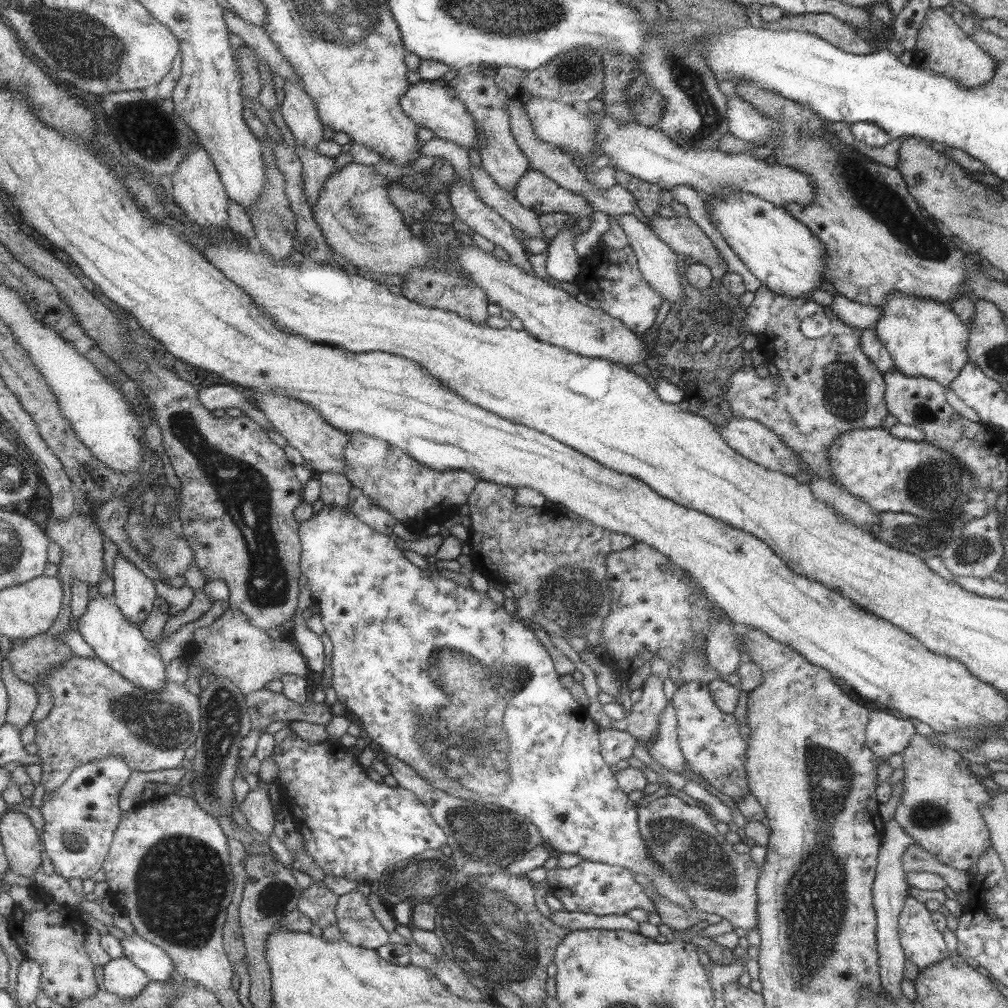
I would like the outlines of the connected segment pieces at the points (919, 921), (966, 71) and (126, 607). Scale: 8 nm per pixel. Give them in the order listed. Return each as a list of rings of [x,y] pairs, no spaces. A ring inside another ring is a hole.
[[[909,895],[899,912],[897,930],[904,958],[915,964],[918,970],[926,969],[950,955],[944,938],[931,920],[931,912]]]
[[[933,7],[927,9],[917,31],[913,63],[922,69],[954,78],[965,87],[976,87],[991,80],[997,65],[985,51],[976,46],[976,42],[959,30],[949,14],[945,14],[942,8]]]
[[[118,553],[113,567],[113,601],[133,625],[141,628],[154,609],[158,590],[136,564]]]

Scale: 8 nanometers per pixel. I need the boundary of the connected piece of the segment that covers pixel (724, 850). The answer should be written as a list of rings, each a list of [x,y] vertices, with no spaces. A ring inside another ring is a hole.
[[[670,794],[645,807],[638,807],[638,826],[650,857],[672,876],[674,883],[694,902],[693,906],[699,911],[725,918],[732,928],[752,929],[756,926],[755,889],[760,870],[748,854],[737,854],[733,850],[715,829],[714,822],[701,807],[687,805]]]

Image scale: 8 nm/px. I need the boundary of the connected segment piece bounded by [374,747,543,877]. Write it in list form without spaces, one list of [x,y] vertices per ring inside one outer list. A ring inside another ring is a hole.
[[[374,747],[376,760],[387,765],[389,774],[397,781],[397,786],[412,791],[426,807],[437,826],[447,835],[446,845],[452,850],[450,857],[460,877],[483,875],[505,869],[509,863],[519,860],[534,846],[542,845],[537,828],[522,816],[495,804],[475,804],[475,801],[449,796],[442,790],[426,784],[411,768],[397,757]]]

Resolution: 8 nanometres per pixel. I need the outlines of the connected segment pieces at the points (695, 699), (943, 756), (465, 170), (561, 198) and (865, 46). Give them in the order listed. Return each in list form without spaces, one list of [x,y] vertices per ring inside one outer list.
[[[701,681],[677,686],[671,698],[671,706],[676,714],[679,750],[687,762],[687,771],[704,779],[721,794],[729,796],[745,820],[765,825],[767,816],[764,807],[748,789],[747,770],[743,770],[745,742],[737,732],[734,716],[719,712],[707,692],[707,683]]]
[[[915,734],[908,748],[900,752],[903,760],[903,789],[897,803],[894,819],[901,828],[914,838],[915,844],[930,852],[941,864],[965,871],[975,863],[987,847],[990,846],[988,827],[980,814],[980,804],[988,801],[990,794],[970,772],[969,762],[958,751],[945,747],[936,747],[927,741],[927,737]]]
[[[434,136],[419,148],[419,155],[421,157],[437,157],[445,160],[445,162],[449,162],[454,172],[471,188],[471,173],[469,173],[467,151],[461,146],[456,146],[452,142]]]
[[[531,169],[519,178],[512,196],[517,203],[538,216],[562,213],[573,216],[575,221],[588,219],[591,222],[593,212],[582,196],[564,190],[547,176]]]
[[[799,14],[781,17],[775,22],[762,20],[762,28],[769,30],[796,30],[815,34],[825,42],[851,54],[871,54],[868,42],[855,33],[855,29],[830,14]]]

